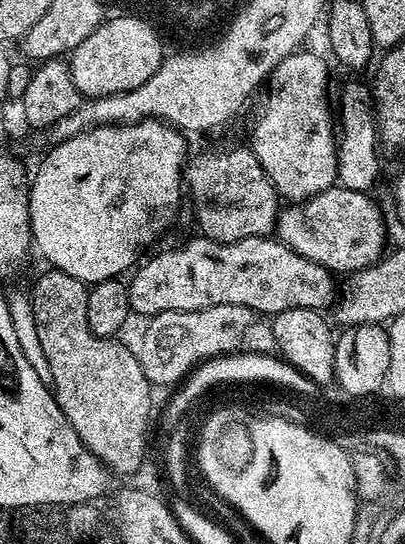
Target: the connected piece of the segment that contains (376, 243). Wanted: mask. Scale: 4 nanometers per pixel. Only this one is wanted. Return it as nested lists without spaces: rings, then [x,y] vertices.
[[[336,183],[332,188],[320,191],[306,201],[287,204],[278,215],[277,240],[296,251],[296,255],[304,255],[304,259],[312,259],[312,263],[320,263],[336,275],[349,275],[359,269],[367,269],[384,256],[384,250],[387,248],[386,221],[382,218],[381,207],[370,197],[372,196],[369,192],[348,190]]]

